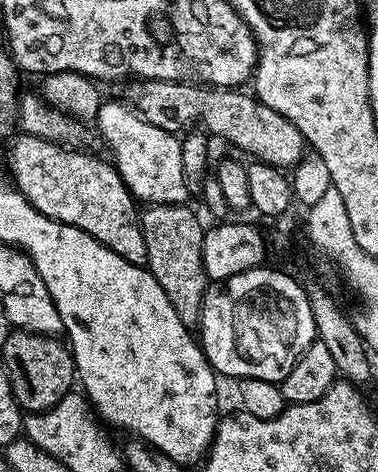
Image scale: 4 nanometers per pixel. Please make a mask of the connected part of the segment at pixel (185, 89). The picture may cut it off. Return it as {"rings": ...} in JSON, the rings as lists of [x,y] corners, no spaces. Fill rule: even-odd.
{"rings":[[[142,80],[137,86],[138,113],[144,120],[148,120],[148,124],[164,128],[164,132],[181,135],[201,127],[206,134],[223,138],[236,149],[251,154],[251,159],[279,168],[297,166],[307,153],[306,141],[296,124],[280,116],[280,112],[272,112],[272,108],[259,102],[253,93],[242,94],[246,92],[238,88],[211,88],[205,84],[191,84],[189,81]]]}

